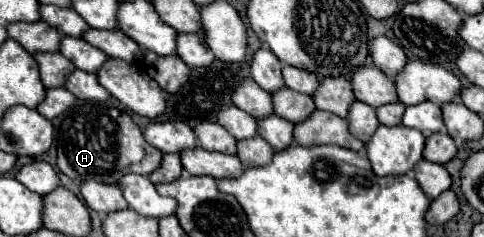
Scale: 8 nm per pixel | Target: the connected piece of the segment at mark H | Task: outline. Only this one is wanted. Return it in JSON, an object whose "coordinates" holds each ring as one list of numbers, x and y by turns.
{"coordinates":[[77,102,73,108,53,120,57,142,57,166,73,182,95,180,103,184,119,186,119,180,127,174,149,176,161,166,163,154,149,146,141,128,131,120,127,112,95,102]]}

